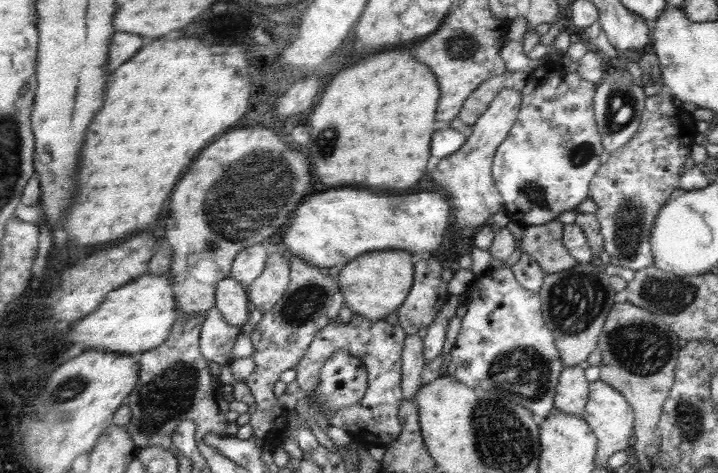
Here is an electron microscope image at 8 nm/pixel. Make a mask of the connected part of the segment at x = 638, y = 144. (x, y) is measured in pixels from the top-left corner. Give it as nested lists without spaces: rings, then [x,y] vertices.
[[[669,91],[647,97],[641,113],[641,126],[632,139],[610,154],[608,161],[601,164],[591,180],[588,198],[592,198],[598,210],[594,213],[600,223],[603,236],[603,248],[611,256],[617,267],[630,270],[645,270],[653,265],[650,248],[650,235],[660,208],[668,197],[679,187],[680,175],[685,169],[685,162],[694,144],[696,121],[693,116],[674,104]]]

